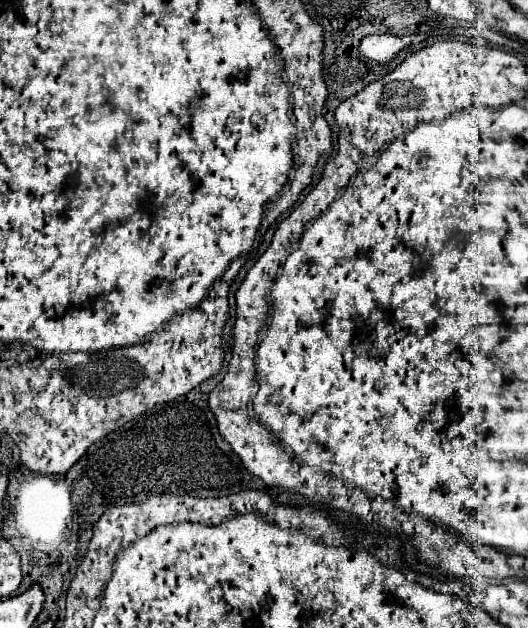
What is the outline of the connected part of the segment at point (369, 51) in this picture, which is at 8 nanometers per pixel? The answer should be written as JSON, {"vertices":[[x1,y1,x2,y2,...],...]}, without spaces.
{"vertices":[[364,36,358,44,358,52,374,62,390,62,396,54,410,46,410,40,398,36]]}

